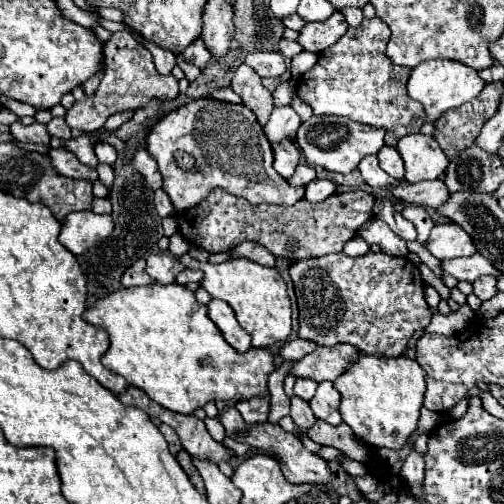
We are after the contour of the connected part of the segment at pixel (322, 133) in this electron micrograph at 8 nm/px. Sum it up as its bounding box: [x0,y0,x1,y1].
[295,116,385,174]

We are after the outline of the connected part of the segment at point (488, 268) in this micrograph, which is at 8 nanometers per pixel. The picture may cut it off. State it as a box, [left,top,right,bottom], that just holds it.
[443,254,499,282]

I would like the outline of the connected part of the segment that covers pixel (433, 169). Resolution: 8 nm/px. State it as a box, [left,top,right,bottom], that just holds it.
[395,134,449,184]

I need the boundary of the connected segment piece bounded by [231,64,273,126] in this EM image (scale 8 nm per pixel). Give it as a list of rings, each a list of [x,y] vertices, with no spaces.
[[[241,64],[231,80],[231,88],[237,96],[241,96],[243,106],[253,110],[257,120],[265,126],[273,110],[273,98],[271,98],[271,92],[261,84],[259,74],[247,64]]]

